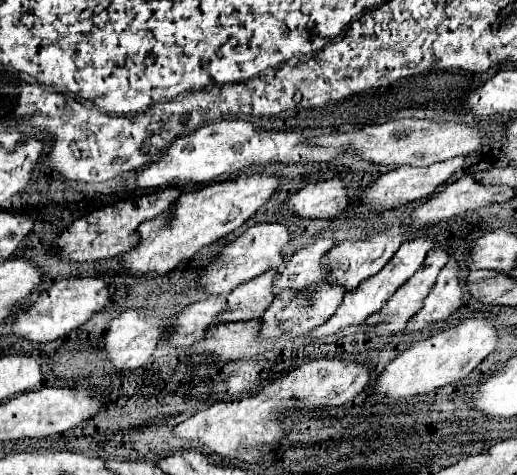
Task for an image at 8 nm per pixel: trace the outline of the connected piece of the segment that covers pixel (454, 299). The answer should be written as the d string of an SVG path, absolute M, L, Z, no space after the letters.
M450 259L446 267L440 271L434 289L424 301L424 307L410 319L410 325L406 325L404 333L424 331L432 323L446 321L460 307L464 289L462 289L458 271L460 271L460 265L456 263L456 259Z

